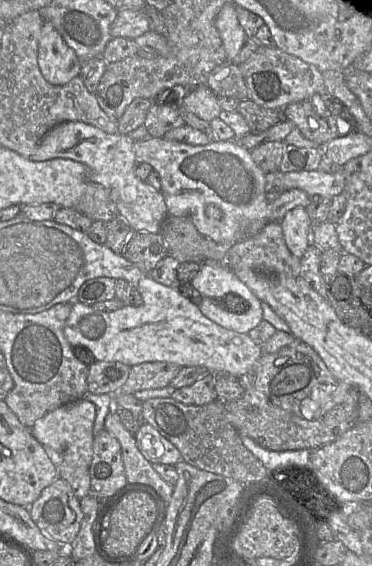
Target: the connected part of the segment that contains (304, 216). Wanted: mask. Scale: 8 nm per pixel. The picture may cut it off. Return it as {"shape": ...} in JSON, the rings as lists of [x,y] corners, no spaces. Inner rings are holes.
{"shape":[[[296,207],[288,211],[280,220],[284,241],[289,251],[302,258],[312,244],[312,225],[305,207]]]}

